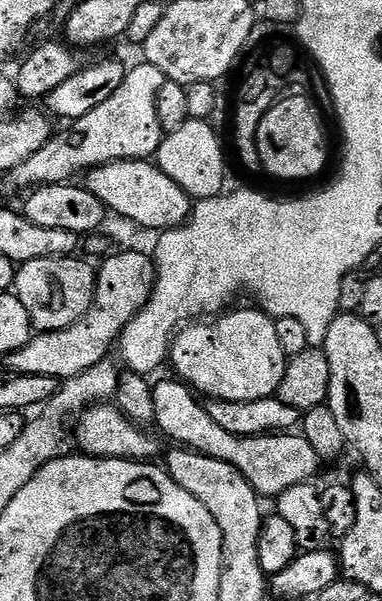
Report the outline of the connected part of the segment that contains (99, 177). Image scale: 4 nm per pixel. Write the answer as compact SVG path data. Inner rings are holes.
M149 160L100 164L89 169L83 184L91 194L95 194L95 198L104 202L110 213L118 212L123 219L141 228L150 228L154 234L170 232L185 223L193 213L194 201L185 193L183 186L179 186L179 182L171 182L171 178L167 178L167 174L163 174L163 170Z

